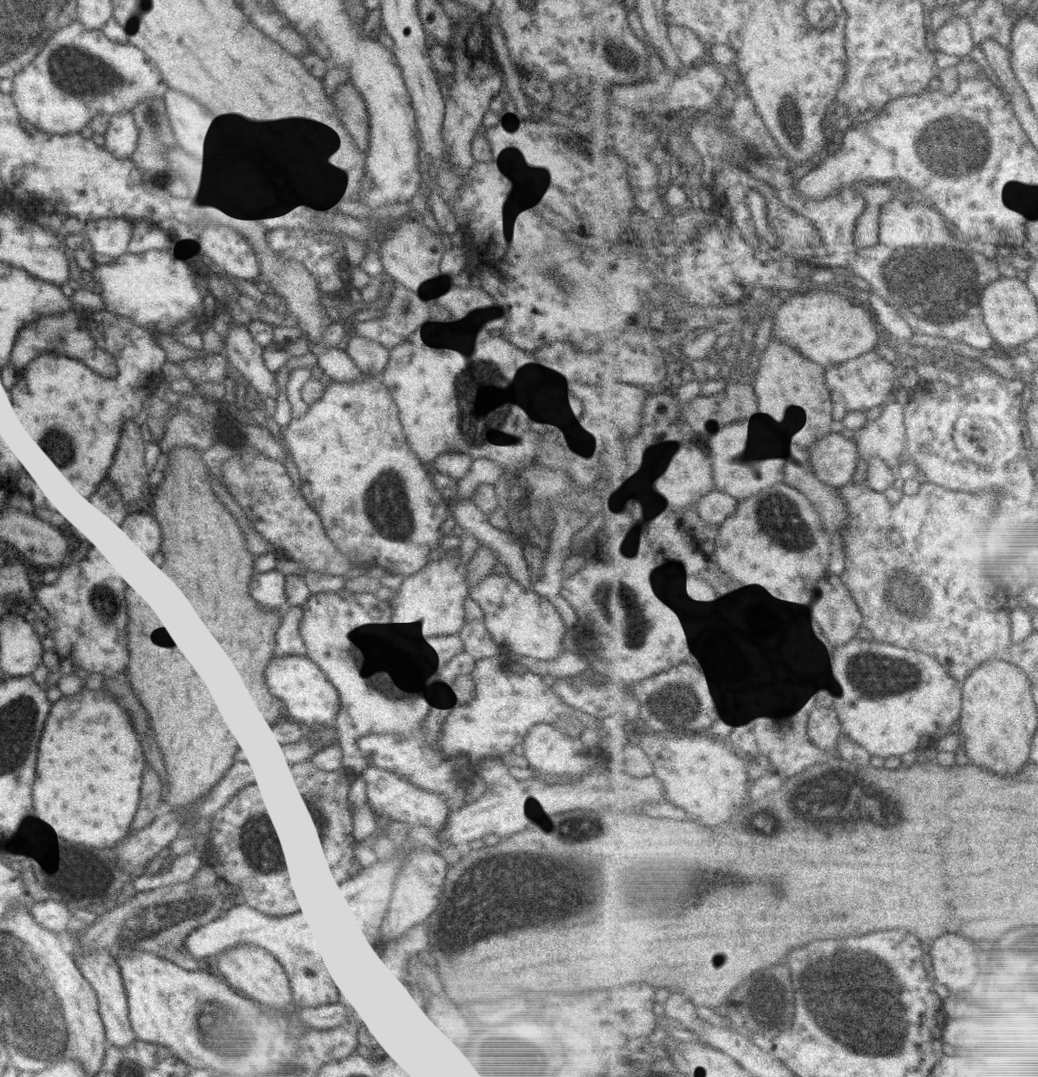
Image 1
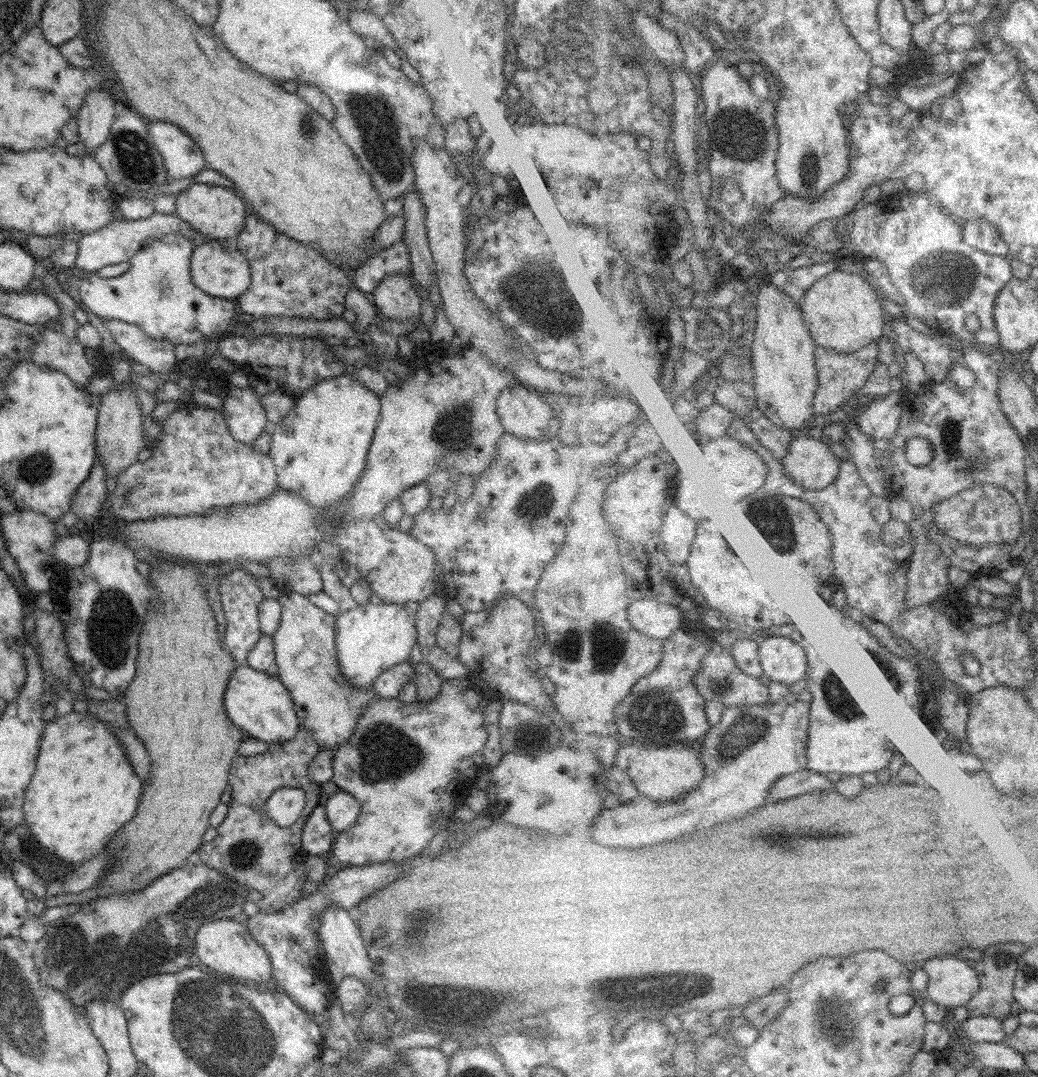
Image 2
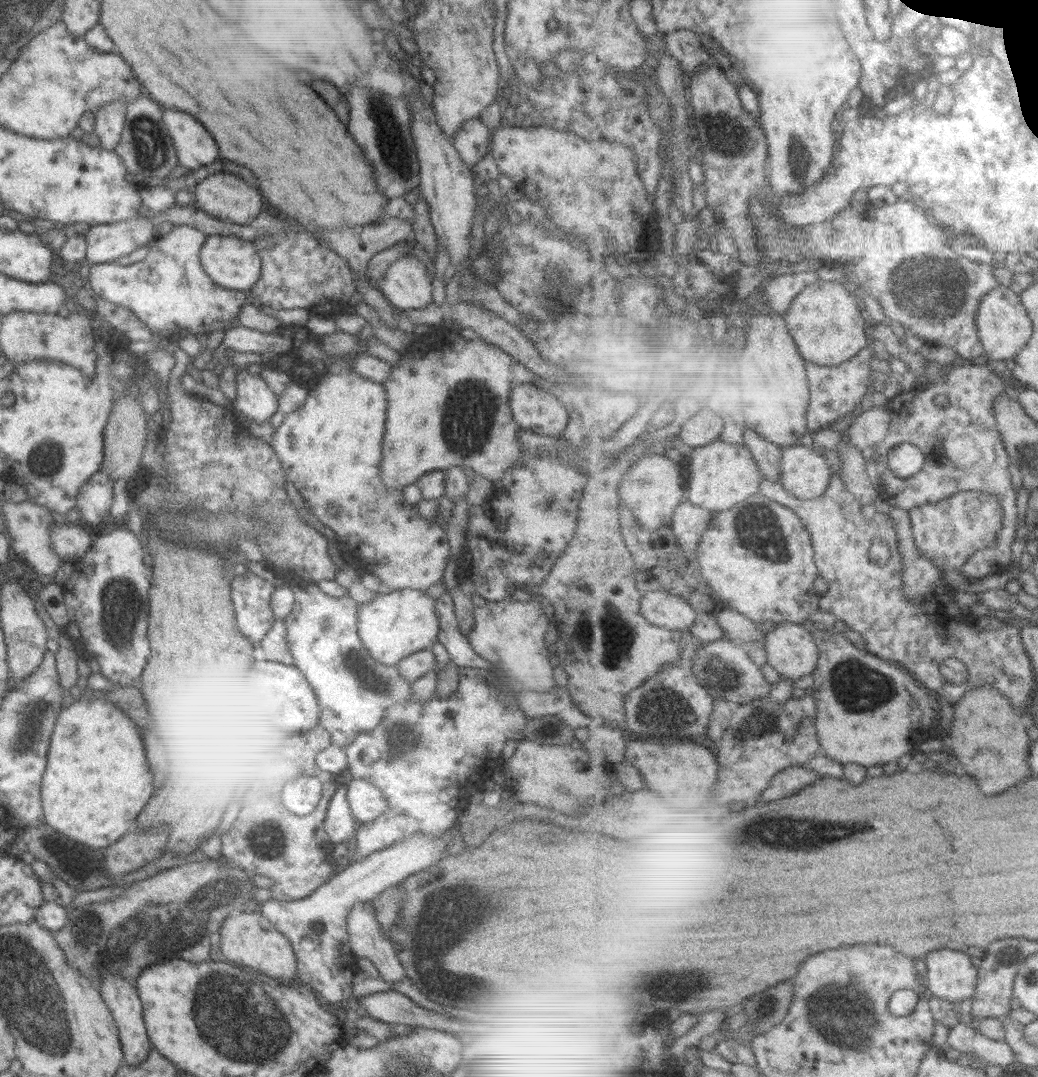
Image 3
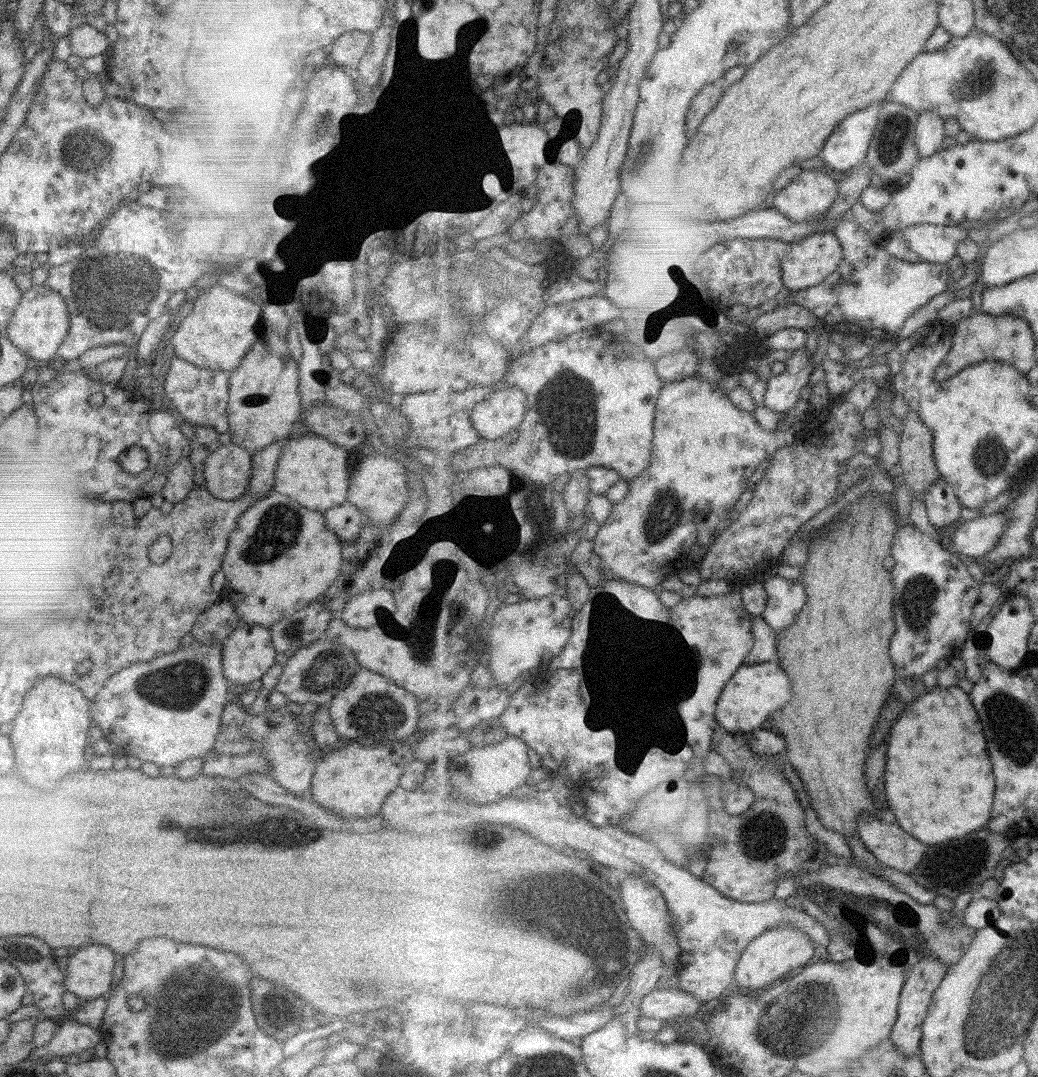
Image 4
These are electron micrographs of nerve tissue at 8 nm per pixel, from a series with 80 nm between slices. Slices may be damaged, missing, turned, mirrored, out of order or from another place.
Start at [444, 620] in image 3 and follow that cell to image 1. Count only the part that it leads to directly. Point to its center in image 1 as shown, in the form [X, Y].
[477, 644]

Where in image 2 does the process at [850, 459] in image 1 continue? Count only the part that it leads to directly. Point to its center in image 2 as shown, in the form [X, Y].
[810, 462]

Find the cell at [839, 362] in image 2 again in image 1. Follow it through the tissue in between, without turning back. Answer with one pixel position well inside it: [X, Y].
[858, 385]

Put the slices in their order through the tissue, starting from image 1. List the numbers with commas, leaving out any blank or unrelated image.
1, 4, 3, 2

